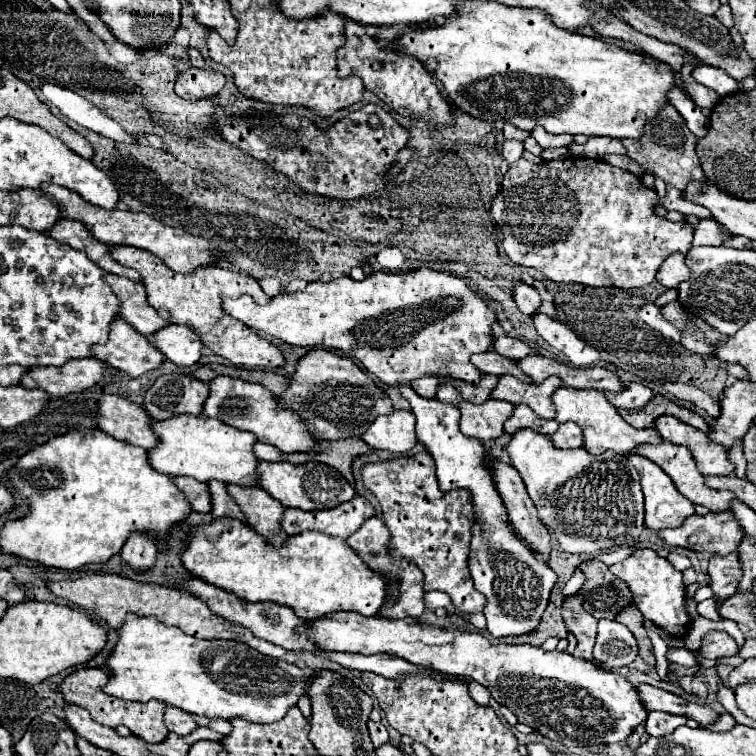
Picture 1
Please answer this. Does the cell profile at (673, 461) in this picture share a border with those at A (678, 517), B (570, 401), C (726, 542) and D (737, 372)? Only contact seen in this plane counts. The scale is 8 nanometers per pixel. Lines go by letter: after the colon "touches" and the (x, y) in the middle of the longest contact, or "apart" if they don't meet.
A: touches (668, 476)
B: touches (648, 443)
C: touches (720, 511)
D: apart

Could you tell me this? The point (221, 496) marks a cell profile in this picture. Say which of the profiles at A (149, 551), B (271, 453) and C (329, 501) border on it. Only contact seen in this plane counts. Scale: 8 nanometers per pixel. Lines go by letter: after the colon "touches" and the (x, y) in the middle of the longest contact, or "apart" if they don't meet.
A: apart
B: apart
C: apart

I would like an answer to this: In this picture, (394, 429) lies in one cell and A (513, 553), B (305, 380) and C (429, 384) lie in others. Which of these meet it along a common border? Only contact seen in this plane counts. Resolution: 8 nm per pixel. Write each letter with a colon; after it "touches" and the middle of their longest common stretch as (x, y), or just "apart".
A: touches (415, 423)
B: touches (374, 419)
C: apart

